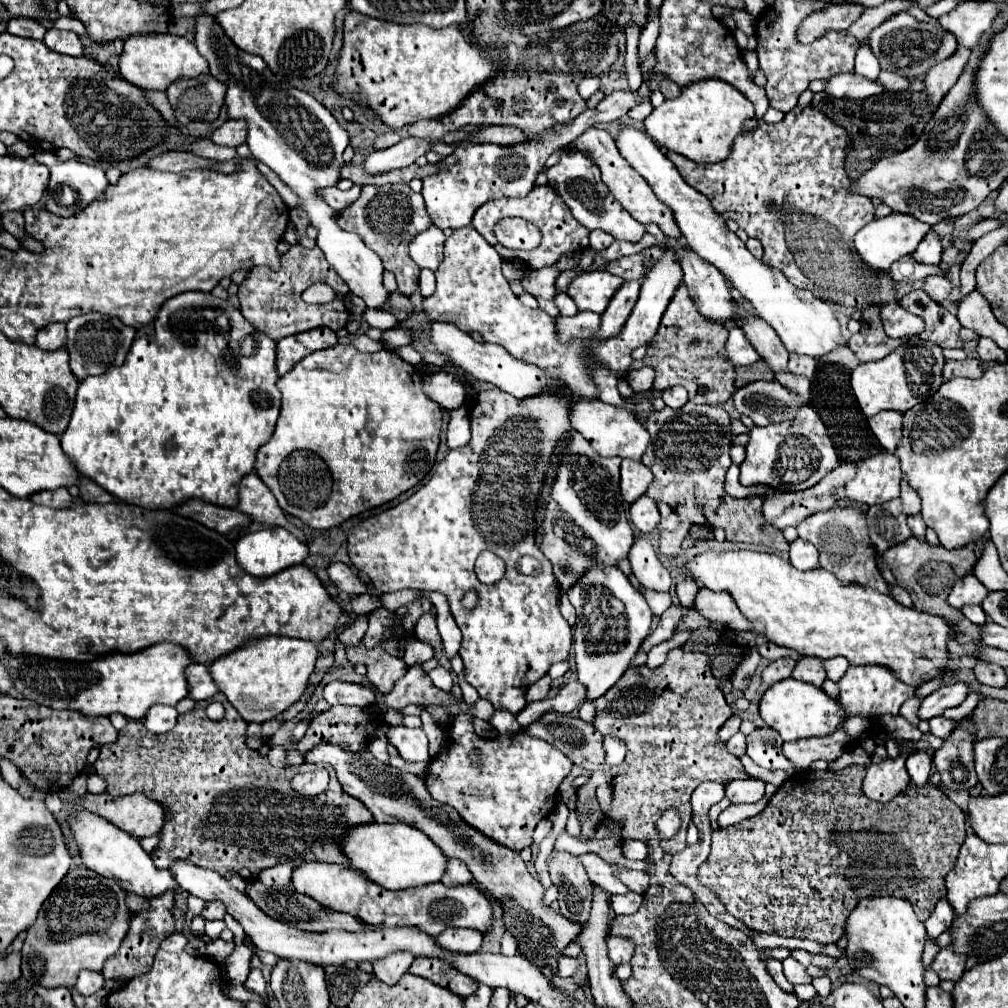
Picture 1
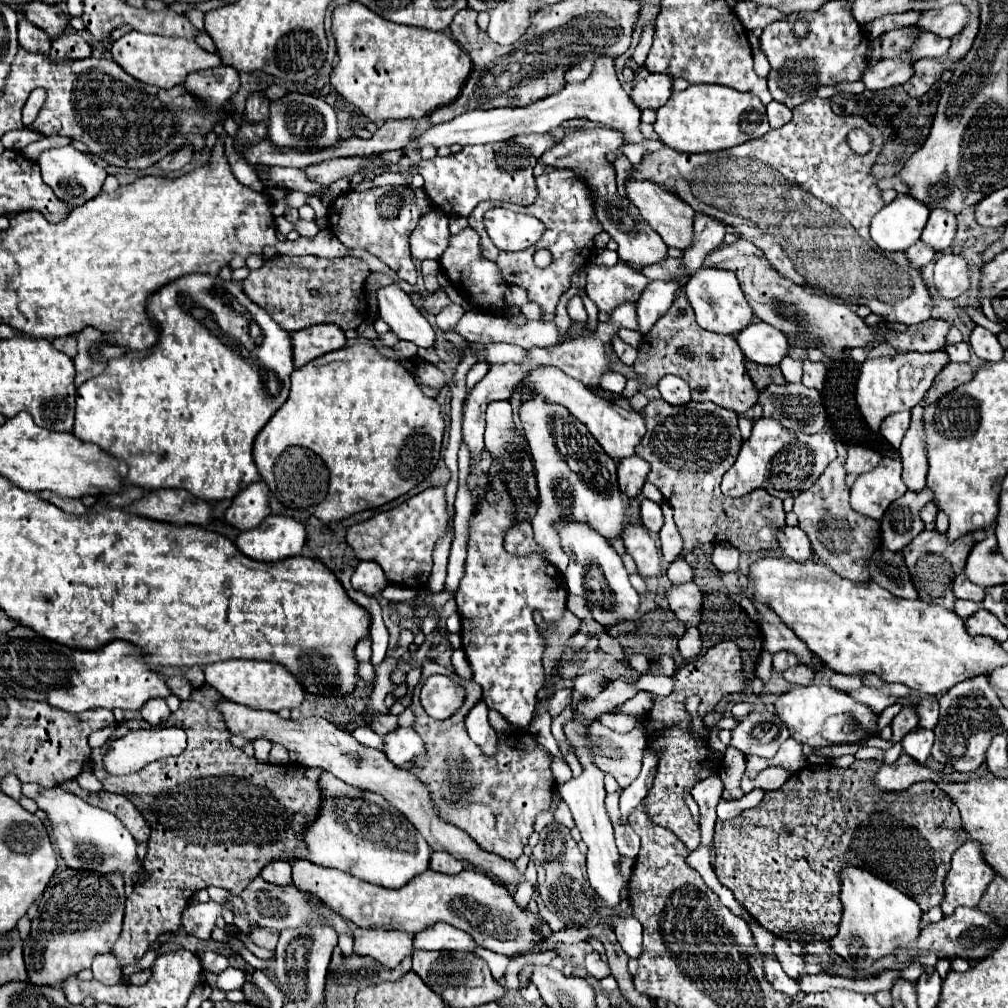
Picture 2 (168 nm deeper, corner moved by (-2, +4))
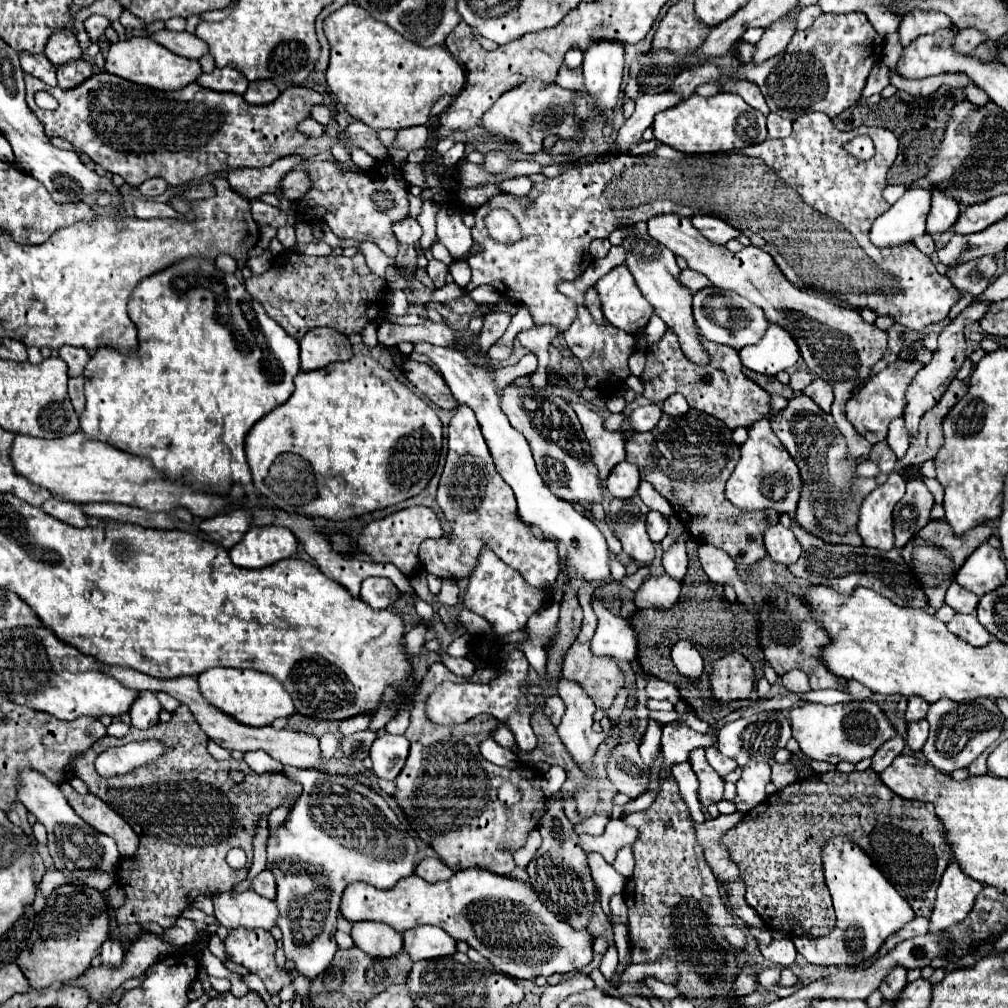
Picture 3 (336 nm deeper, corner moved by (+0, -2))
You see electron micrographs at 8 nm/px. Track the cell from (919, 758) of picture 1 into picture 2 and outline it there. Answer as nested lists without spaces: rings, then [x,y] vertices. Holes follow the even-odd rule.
[[[914,729],[910,731],[904,739],[902,739],[902,747],[904,753],[910,755],[914,761],[918,761],[920,765],[924,765],[930,757],[930,749],[934,745],[934,733],[930,729]]]

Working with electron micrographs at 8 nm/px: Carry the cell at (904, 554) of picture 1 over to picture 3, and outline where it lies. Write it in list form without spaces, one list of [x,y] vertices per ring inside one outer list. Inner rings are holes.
[[[930,521],[920,533],[914,535],[912,541],[908,541],[902,547],[902,557],[914,569],[914,573],[918,575],[918,579],[920,579],[920,583],[924,587],[924,593],[926,593],[932,609],[938,609],[938,607],[944,605],[946,589],[954,581],[956,571],[964,565],[964,561],[968,559],[968,555],[978,545],[982,545],[984,541],[990,539],[990,535],[992,535],[992,531],[990,531],[988,525],[978,525],[974,529],[968,529],[960,537],[956,537],[954,531],[952,531],[952,527],[946,521]]]

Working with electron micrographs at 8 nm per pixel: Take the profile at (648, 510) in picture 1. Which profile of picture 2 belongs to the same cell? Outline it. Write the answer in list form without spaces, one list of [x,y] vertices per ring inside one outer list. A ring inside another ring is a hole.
[[[640,499],[640,517],[642,517],[642,525],[654,533],[658,533],[664,523],[660,505],[654,501],[648,501],[648,499]]]

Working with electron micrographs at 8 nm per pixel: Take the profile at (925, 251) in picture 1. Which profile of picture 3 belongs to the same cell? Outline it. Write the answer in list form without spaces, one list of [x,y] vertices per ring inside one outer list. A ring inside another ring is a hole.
[[[934,189],[932,191],[932,209],[928,213],[928,233],[930,235],[940,235],[944,231],[948,231],[960,213],[960,205],[956,203],[956,199],[944,191]]]

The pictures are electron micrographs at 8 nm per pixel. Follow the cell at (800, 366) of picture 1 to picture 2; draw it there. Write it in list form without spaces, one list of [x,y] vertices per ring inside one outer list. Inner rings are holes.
[[[804,359],[804,361],[802,361],[802,371],[804,371],[802,383],[804,383],[806,387],[814,387],[814,389],[822,391],[824,379],[826,379],[826,367],[824,367],[824,363]]]

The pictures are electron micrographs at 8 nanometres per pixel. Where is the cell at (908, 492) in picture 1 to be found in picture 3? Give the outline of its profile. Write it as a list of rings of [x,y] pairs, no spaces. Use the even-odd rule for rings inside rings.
[[[972,303],[970,307],[966,307],[958,317],[956,321],[952,321],[948,327],[944,327],[944,331],[938,335],[938,349],[934,351],[932,355],[932,361],[928,365],[924,365],[918,375],[912,379],[908,391],[906,391],[906,407],[904,407],[904,419],[908,423],[908,429],[910,429],[910,435],[914,437],[916,431],[918,431],[918,423],[922,419],[922,415],[932,409],[940,397],[944,395],[946,387],[952,383],[952,379],[956,377],[958,369],[962,367],[962,363],[966,359],[966,339],[964,337],[964,328],[974,322],[978,322],[988,310],[990,303]]]

